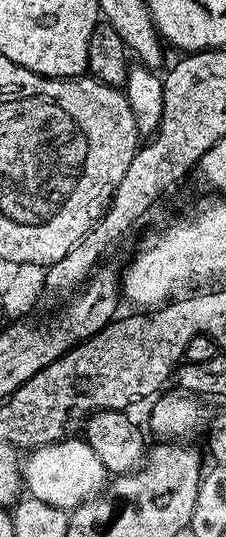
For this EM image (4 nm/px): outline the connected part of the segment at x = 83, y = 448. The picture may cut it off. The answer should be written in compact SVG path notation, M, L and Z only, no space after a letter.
M67 437L59 443L33 448L27 455L30 456L22 459L22 482L25 490L29 498L39 499L48 505L73 509L102 494L108 482L107 469L85 438Z

